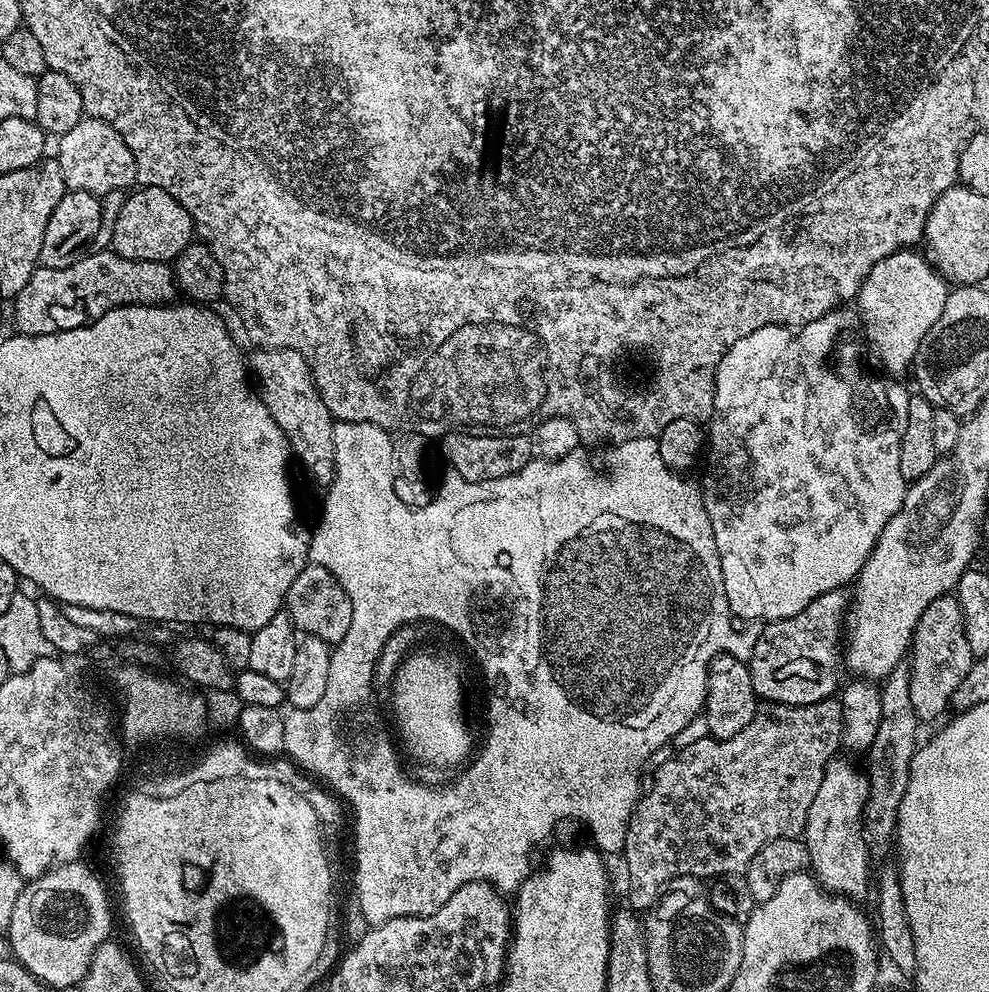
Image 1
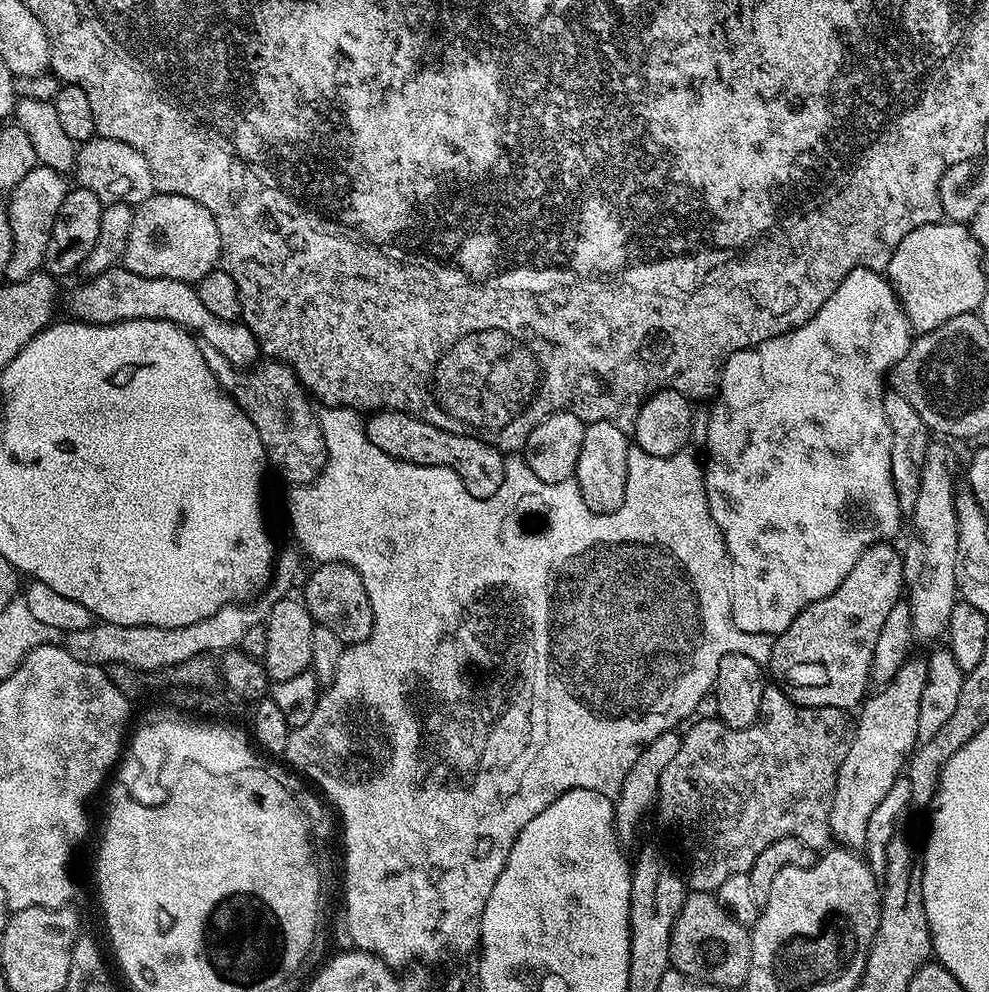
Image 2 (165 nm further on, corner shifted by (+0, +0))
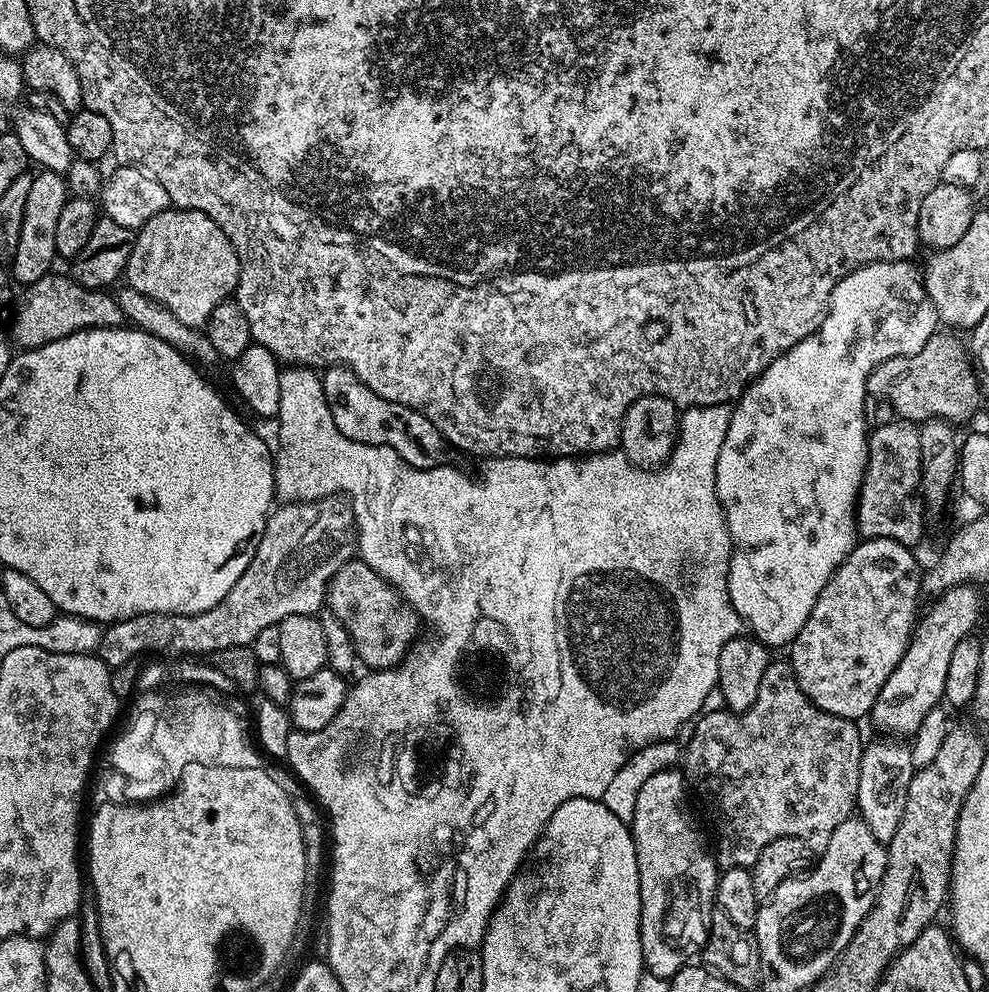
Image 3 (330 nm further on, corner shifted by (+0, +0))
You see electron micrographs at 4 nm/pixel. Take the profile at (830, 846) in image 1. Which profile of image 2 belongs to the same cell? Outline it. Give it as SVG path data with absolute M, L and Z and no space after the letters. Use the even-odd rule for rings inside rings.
M927 659L905 660L889 684L883 685L876 693L873 691L863 701L860 717L855 717L850 750L846 750L846 759L838 770L834 802L830 806L830 830L843 847L853 850L865 847L870 814L874 814L878 802L890 794L890 786L901 779L908 758L917 747L918 710L927 677Z

